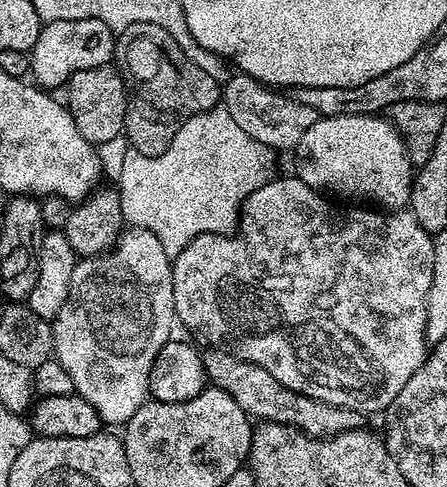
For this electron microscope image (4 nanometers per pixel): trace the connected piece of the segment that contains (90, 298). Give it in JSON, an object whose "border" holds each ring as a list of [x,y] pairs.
{"border":[[[139,229],[125,230],[120,236],[119,243],[111,251],[105,251],[103,255],[89,255],[77,262],[74,269],[74,277],[70,281],[70,297],[66,297],[62,309],[58,312],[55,319],[51,320],[52,350],[54,358],[66,369],[66,373],[70,373],[73,392],[77,396],[80,394],[93,407],[91,410],[101,424],[117,423],[117,425],[123,425],[128,423],[130,417],[134,417],[134,413],[138,413],[140,406],[149,398],[150,365],[154,365],[154,357],[158,357],[158,349],[162,349],[162,345],[166,345],[169,339],[173,338],[172,323],[174,324],[175,319],[172,259],[166,253],[166,249],[162,249],[162,241],[158,241],[158,237],[154,237],[154,233]]]}

